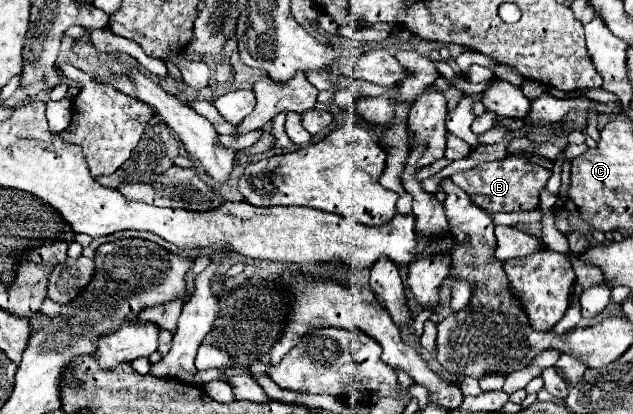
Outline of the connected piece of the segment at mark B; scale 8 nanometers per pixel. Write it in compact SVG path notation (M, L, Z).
M507 156L497 162L483 162L471 170L457 172L451 176L453 184L457 184L471 202L489 214L495 212L519 212L519 210L537 210L539 208L539 190L547 184L551 172L535 166L519 156Z

